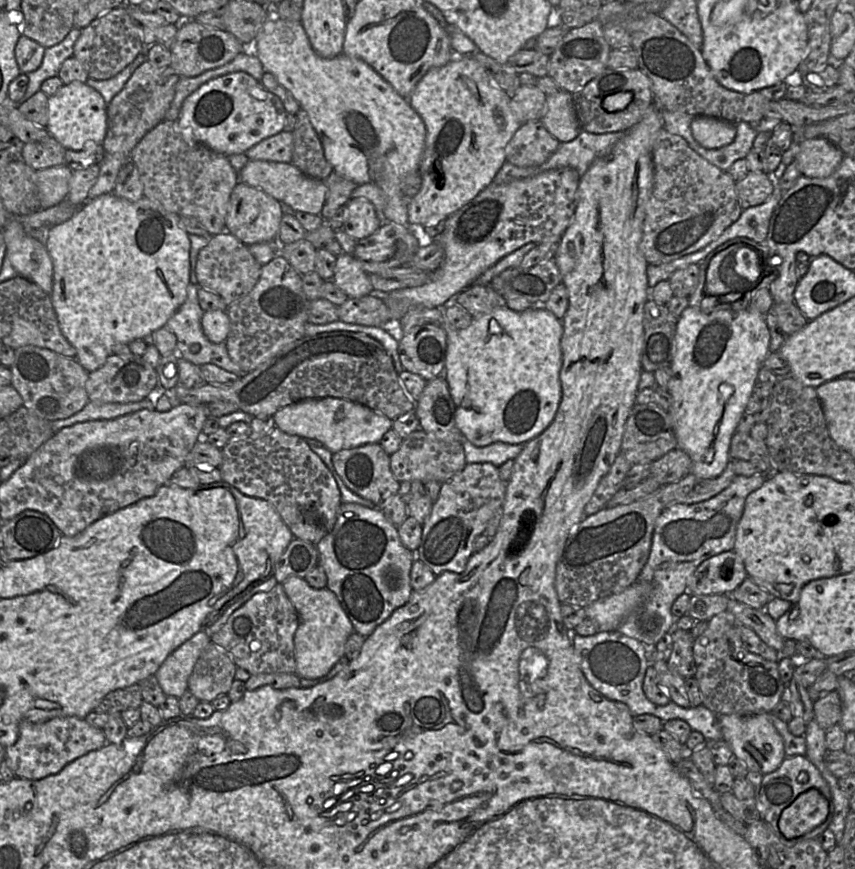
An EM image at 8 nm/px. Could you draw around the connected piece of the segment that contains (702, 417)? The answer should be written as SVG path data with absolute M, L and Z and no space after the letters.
M688 306L676 325L675 355L671 362L672 377L667 390L672 396L669 414L677 439L677 448L691 458L690 473L699 478L716 478L730 460L730 443L737 431L742 414L753 393L758 372L770 353L770 331L765 315L748 307L744 310L717 309L705 312L700 307Z

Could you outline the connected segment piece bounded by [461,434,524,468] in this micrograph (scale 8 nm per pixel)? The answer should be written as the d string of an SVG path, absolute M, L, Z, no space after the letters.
M462 434L461 443L464 448L467 463L492 463L499 468L509 459L514 459L520 454L524 444L509 444L494 442L484 447L473 445Z

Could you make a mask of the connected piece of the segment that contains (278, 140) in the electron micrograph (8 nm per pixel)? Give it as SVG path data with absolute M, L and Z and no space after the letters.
M281 131L267 137L249 148L245 154L250 160L264 160L273 162L292 162L294 136L292 132Z

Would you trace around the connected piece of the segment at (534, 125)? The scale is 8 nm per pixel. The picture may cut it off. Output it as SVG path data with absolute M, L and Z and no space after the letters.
M541 120L523 123L506 146L506 161L518 166L537 166L546 162L560 144Z

